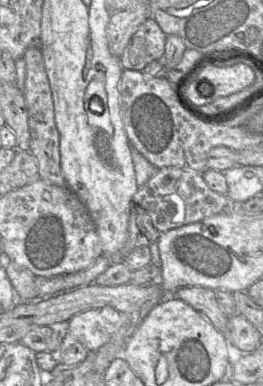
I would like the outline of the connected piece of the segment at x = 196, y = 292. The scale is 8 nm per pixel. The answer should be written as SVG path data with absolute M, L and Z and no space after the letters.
M196 286L181 287L174 295L201 313L226 337L229 317L221 309L213 290Z

